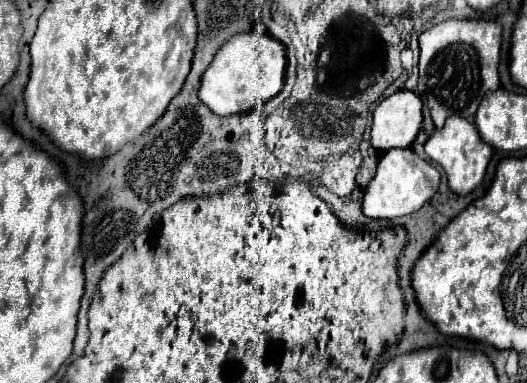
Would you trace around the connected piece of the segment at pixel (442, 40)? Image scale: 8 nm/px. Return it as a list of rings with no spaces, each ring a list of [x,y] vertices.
[[[443,20],[419,36],[419,94],[427,100],[431,118],[443,128],[445,118],[473,118],[481,98],[497,90],[499,48],[503,28],[493,20]]]

